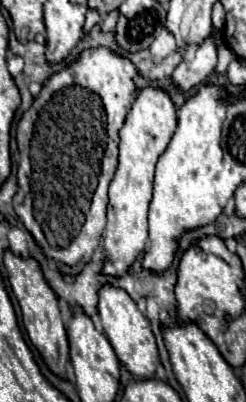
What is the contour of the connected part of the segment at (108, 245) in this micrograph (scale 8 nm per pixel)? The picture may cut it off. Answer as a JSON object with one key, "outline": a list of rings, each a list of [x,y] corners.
{"outline":[[[142,88],[138,90],[136,102],[130,106],[126,122],[120,130],[120,162],[116,168],[116,176],[110,184],[110,202],[108,202],[108,224],[102,234],[104,250],[108,252],[104,266],[104,274],[120,276],[138,254],[146,248],[148,240],[148,204],[152,198],[152,182],[156,160],[168,148],[170,138],[176,130],[176,106],[170,94],[164,88]]]}

